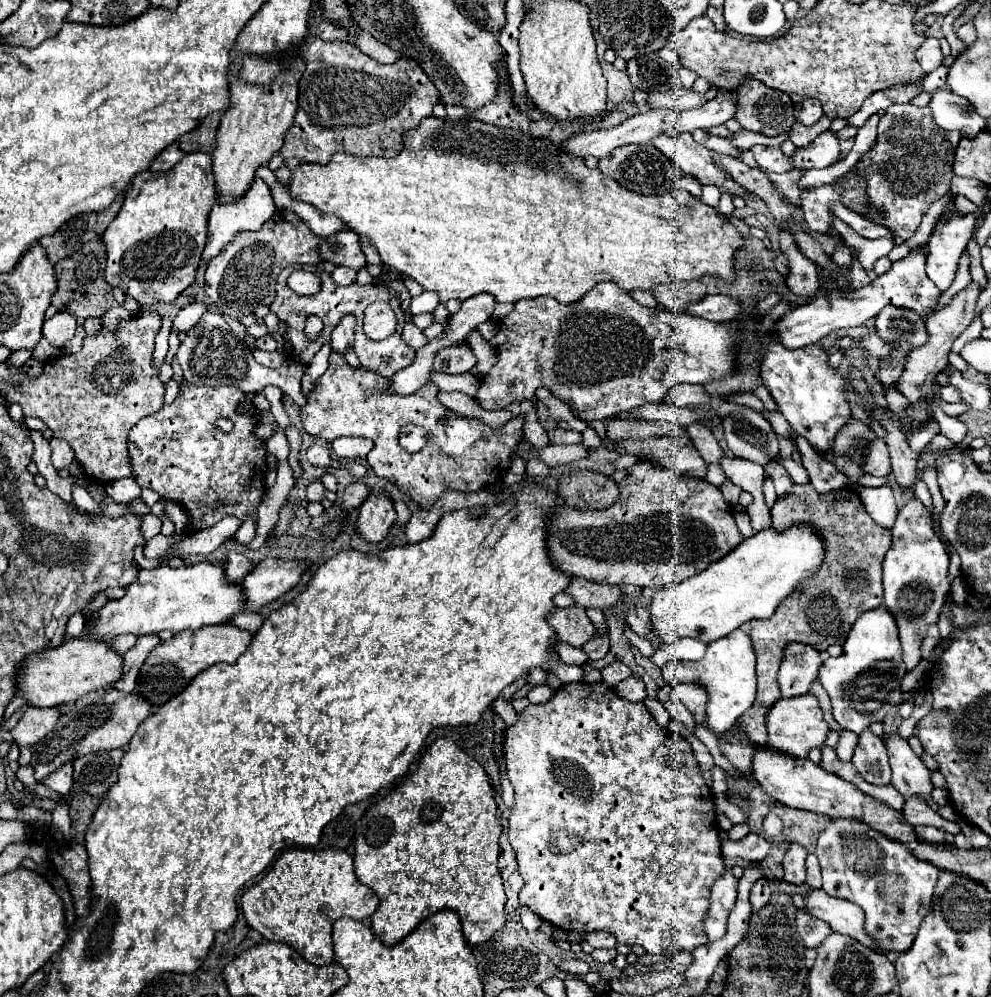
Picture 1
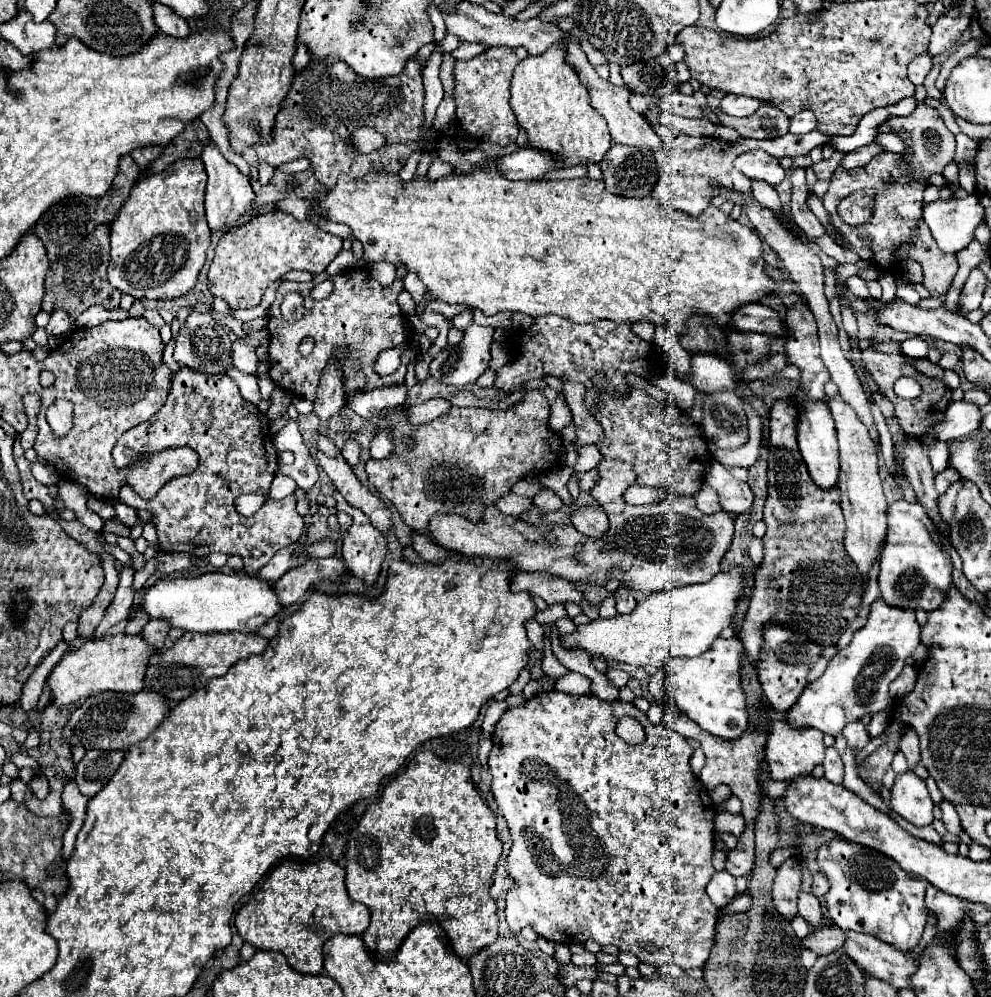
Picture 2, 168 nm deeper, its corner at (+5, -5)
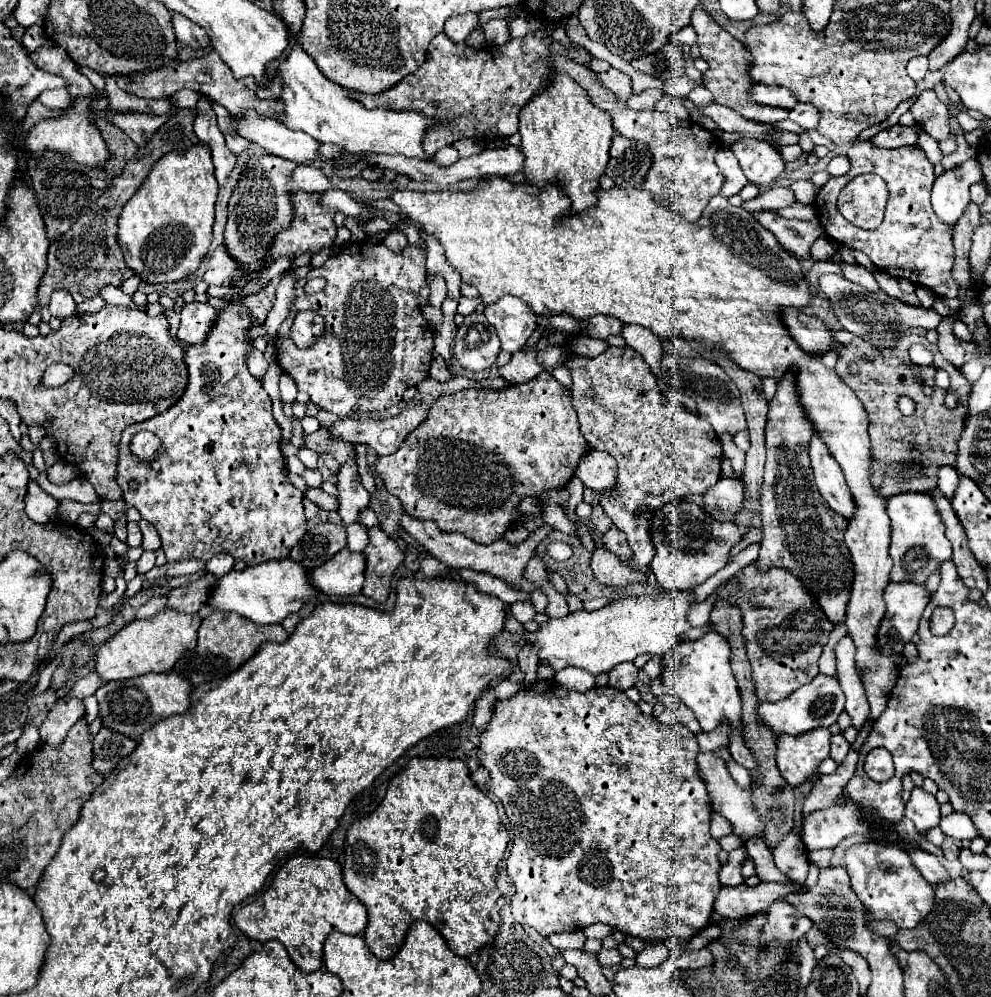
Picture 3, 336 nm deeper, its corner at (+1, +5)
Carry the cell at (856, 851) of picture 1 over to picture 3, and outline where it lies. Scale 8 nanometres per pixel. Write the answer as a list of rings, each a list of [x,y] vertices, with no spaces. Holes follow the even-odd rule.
[[[876,841],[854,845],[846,853],[846,869],[852,879],[850,887],[868,907],[870,919],[890,919],[900,929],[912,929],[926,919],[934,905],[932,885],[910,865],[910,855],[896,845],[878,845]]]

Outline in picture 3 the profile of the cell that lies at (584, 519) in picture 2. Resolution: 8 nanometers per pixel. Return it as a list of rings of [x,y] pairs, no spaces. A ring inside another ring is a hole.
[[[616,527],[608,529],[606,535],[604,535],[604,539],[602,539],[602,543],[604,543],[604,547],[606,547],[608,551],[612,551],[624,565],[630,565],[630,561],[632,561],[632,549],[630,549],[630,545],[628,545],[628,541],[626,541],[626,535],[624,535],[622,531],[618,531]]]

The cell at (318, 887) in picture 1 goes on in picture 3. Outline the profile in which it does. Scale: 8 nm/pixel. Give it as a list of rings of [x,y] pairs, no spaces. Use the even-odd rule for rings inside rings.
[[[296,855],[278,869],[270,889],[254,903],[244,905],[234,915],[234,921],[250,939],[260,943],[270,939],[280,941],[298,969],[318,971],[322,967],[322,945],[328,933],[340,931],[346,935],[360,935],[366,929],[366,915],[366,907],[346,889],[342,869],[336,861]]]

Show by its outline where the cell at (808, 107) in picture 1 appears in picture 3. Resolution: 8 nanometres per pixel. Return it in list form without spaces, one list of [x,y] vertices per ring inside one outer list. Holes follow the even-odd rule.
[[[798,103],[792,111],[790,111],[790,119],[794,121],[794,123],[798,123],[802,129],[816,129],[816,125],[818,125],[818,117],[820,117],[820,113],[814,109],[814,107],[810,107],[810,105],[806,105],[806,103]]]

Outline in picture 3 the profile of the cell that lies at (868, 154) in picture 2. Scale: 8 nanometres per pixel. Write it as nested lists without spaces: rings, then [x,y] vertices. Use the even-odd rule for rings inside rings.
[[[894,125],[888,127],[884,131],[880,131],[878,135],[874,135],[870,141],[874,141],[874,145],[884,147],[884,149],[894,149],[894,147],[904,147],[904,145],[916,145],[918,143],[918,133],[920,133],[920,125]]]

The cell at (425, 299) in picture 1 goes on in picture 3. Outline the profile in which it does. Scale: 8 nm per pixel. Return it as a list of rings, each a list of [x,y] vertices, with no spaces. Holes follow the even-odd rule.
[[[460,297],[460,299],[458,299],[458,309],[456,309],[456,313],[460,313],[460,315],[470,315],[472,311],[476,311],[476,307],[478,307],[480,303],[482,303],[480,299]]]

